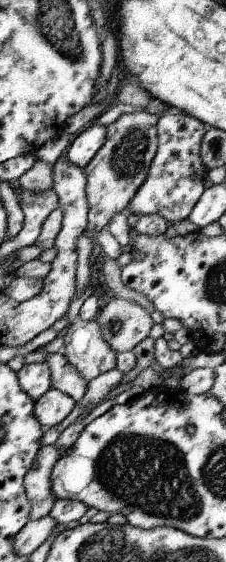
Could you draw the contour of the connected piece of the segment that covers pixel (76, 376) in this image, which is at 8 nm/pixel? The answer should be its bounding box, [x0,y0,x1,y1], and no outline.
[40,351,88,402]

